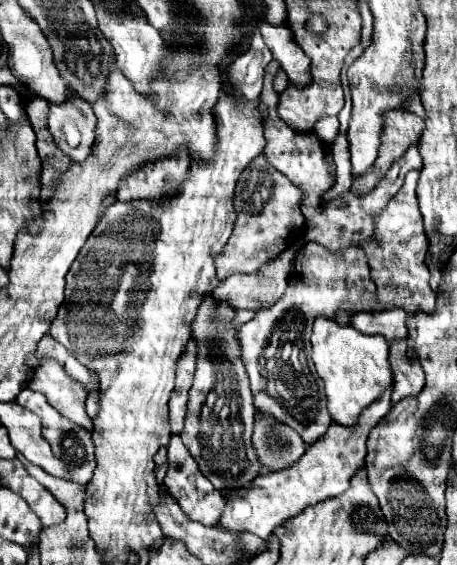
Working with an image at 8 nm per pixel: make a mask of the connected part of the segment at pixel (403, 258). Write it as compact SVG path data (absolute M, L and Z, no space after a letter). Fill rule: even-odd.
M419 171L407 173L407 179L395 199L383 209L379 219L375 219L375 235L369 243L377 243L377 251L369 255L371 279L377 287L379 299L387 303L387 309L401 307L409 313L425 311L431 313L436 307L437 294L429 287L429 269L427 269L427 235L423 229L423 219L419 215L419 205L415 197Z

